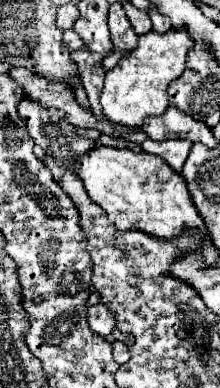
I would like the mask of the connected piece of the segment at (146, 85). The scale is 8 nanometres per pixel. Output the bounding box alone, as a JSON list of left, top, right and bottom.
[101,28,193,128]

